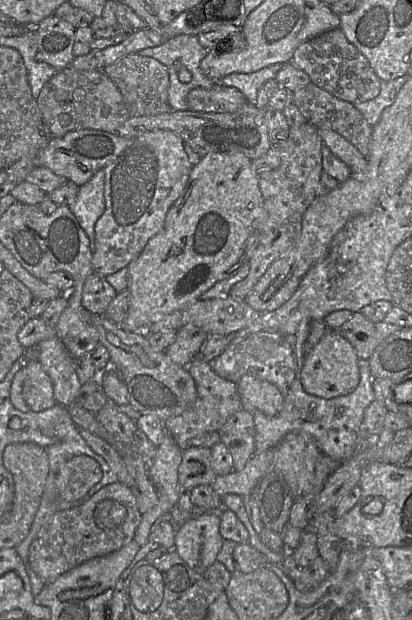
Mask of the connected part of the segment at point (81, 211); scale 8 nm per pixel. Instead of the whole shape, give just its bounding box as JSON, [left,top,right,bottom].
[67,169,105,252]

